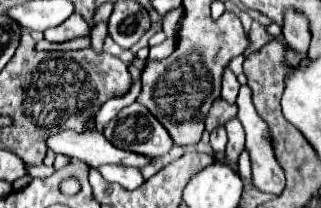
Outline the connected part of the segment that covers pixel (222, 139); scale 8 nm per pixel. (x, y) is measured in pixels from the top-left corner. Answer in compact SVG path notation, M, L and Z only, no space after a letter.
M219 126L211 132L211 146L213 146L213 152L219 154L219 152L225 152L225 144L227 144L227 134L225 134L225 128Z

